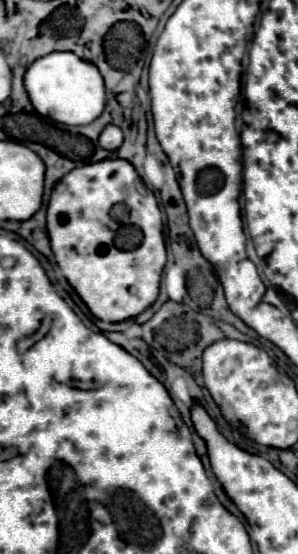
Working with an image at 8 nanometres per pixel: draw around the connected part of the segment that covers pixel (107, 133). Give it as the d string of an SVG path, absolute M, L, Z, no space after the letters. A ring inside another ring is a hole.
M109 124L109 126L101 132L101 136L99 136L99 144L101 144L101 148L105 148L105 150L111 150L111 152L117 150L117 148L123 144L123 132L121 132L121 128Z

